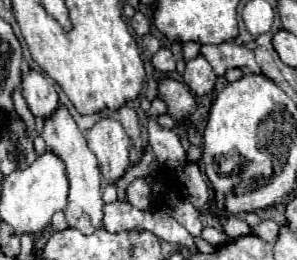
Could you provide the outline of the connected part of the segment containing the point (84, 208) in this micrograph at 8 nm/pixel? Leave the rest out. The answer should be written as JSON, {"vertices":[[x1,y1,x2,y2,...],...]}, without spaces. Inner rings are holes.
{"vertices":[[60,106,50,118,46,118,44,122,44,130,42,130,42,138,46,142,46,148,50,152,54,152,66,168,66,176,70,182,70,192,68,192,68,206,64,208,66,220,72,228,78,228,80,232,96,232,98,228,104,228,104,202,102,202,102,192,100,192,100,168,98,168,98,160,96,156,88,150,86,146,86,138,84,134,78,130,76,122,72,120,72,116,68,114,68,110,64,106]]}

